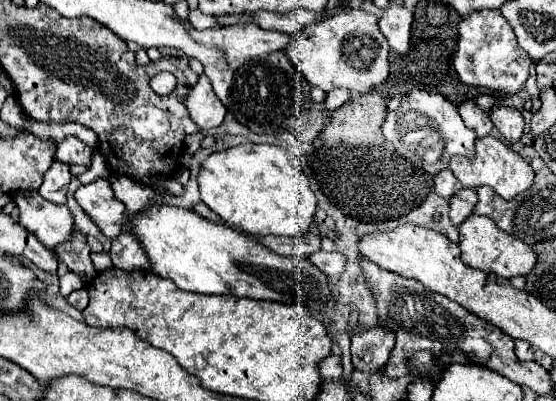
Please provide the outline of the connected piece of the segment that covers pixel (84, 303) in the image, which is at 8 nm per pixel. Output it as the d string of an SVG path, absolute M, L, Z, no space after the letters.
M86 289L72 291L66 299L68 299L68 303L70 303L72 307L76 307L76 309L80 309L80 311L88 307L88 293L86 293Z

